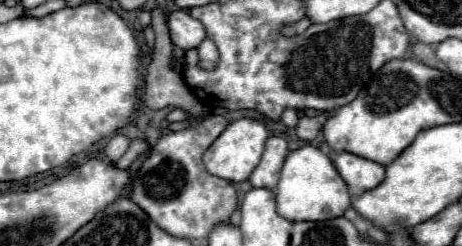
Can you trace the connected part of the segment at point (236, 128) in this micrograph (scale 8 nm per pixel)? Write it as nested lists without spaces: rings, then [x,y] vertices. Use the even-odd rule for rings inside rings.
[[[237,119],[237,121],[229,123],[227,129],[215,139],[215,143],[203,155],[203,163],[205,163],[207,173],[221,177],[229,183],[247,181],[263,155],[263,147],[265,147],[267,137],[269,137],[267,127],[257,119]]]

